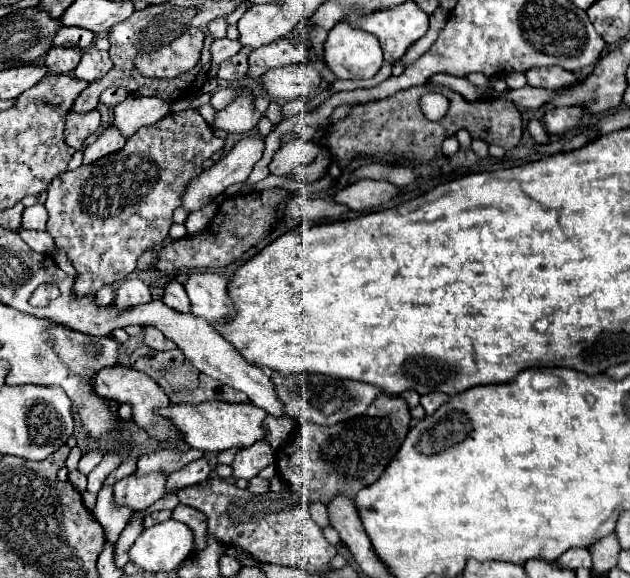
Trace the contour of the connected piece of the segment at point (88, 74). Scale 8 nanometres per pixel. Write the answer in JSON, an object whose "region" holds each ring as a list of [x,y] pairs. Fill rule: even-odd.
{"region":[[[91,48],[91,50],[83,52],[81,62],[77,64],[77,68],[75,68],[73,72],[75,72],[75,76],[81,78],[81,80],[95,82],[95,80],[101,80],[111,68],[113,68],[113,62],[111,62],[111,58],[109,58],[109,52]]]}

